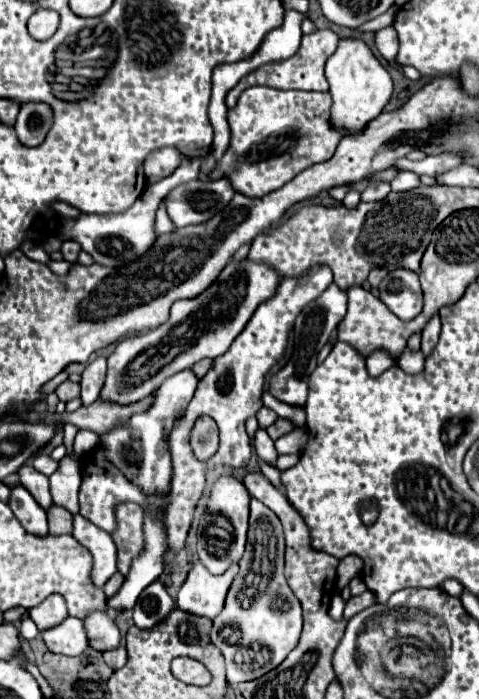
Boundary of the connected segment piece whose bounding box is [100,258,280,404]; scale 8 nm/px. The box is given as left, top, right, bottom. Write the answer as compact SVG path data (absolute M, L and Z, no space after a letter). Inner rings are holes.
M244 258L238 266L234 266L234 260L230 260L226 268L220 272L220 276L216 278L216 282L210 288L206 288L200 296L192 300L176 302L170 310L170 318L164 324L160 324L154 330L142 332L138 336L130 336L116 346L114 354L108 356L108 374L100 392L100 400L112 400L114 404L134 404L154 394L160 388L160 384L172 374L182 372L184 368L192 368L196 362L204 358L214 360L222 356L230 348L234 338L244 330L256 308L274 296L278 284L280 284L280 274L270 264L256 264Z

